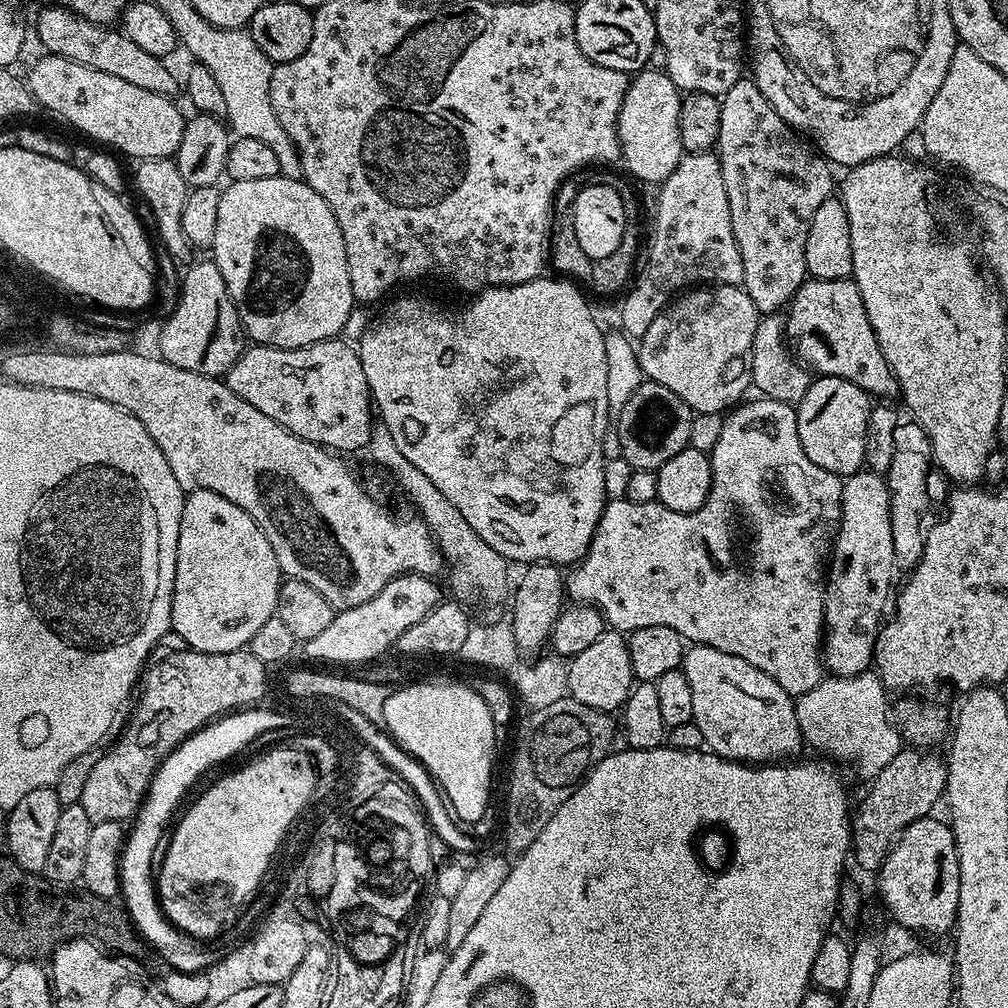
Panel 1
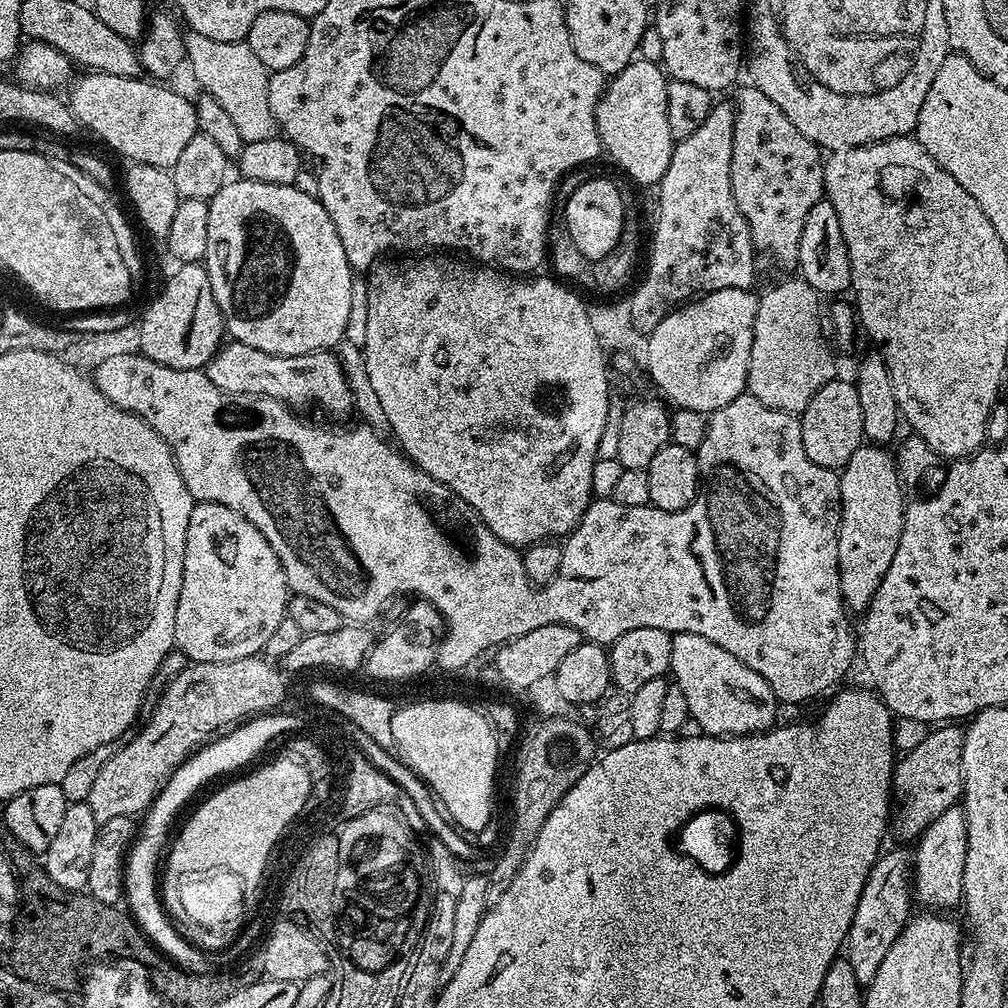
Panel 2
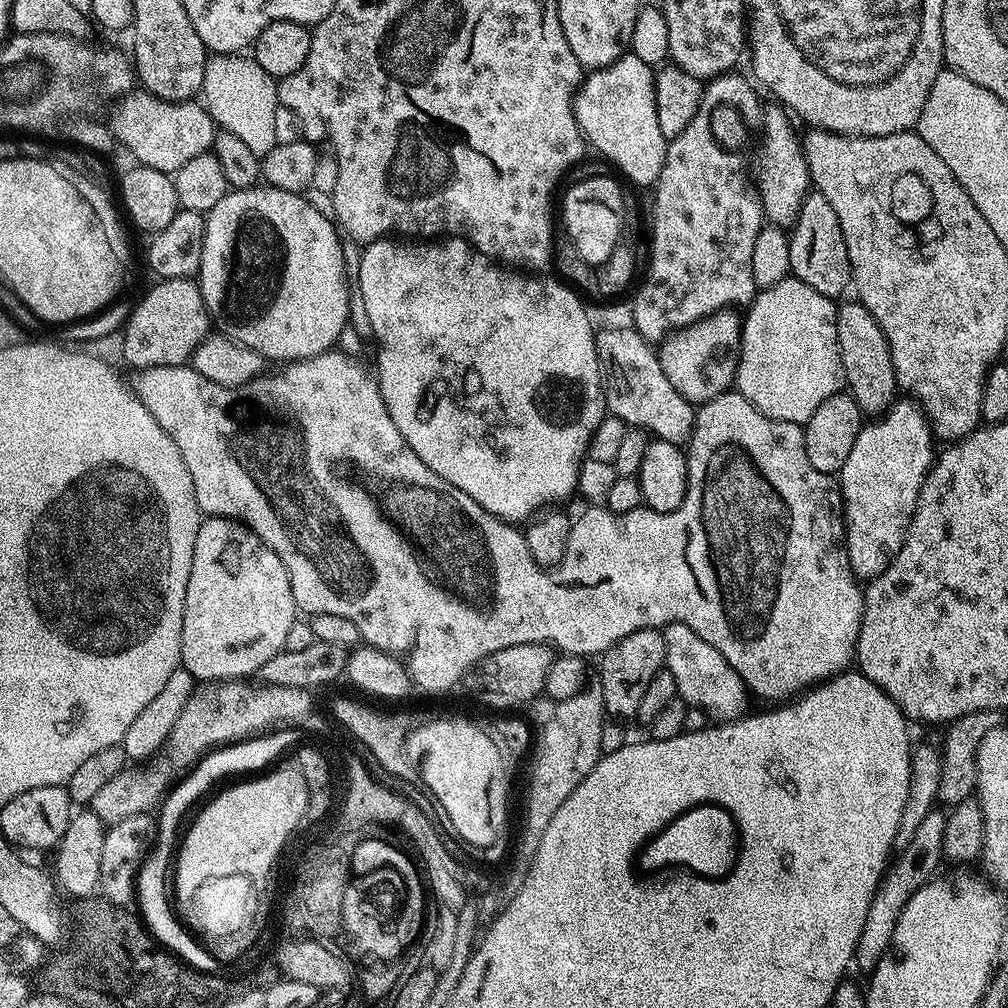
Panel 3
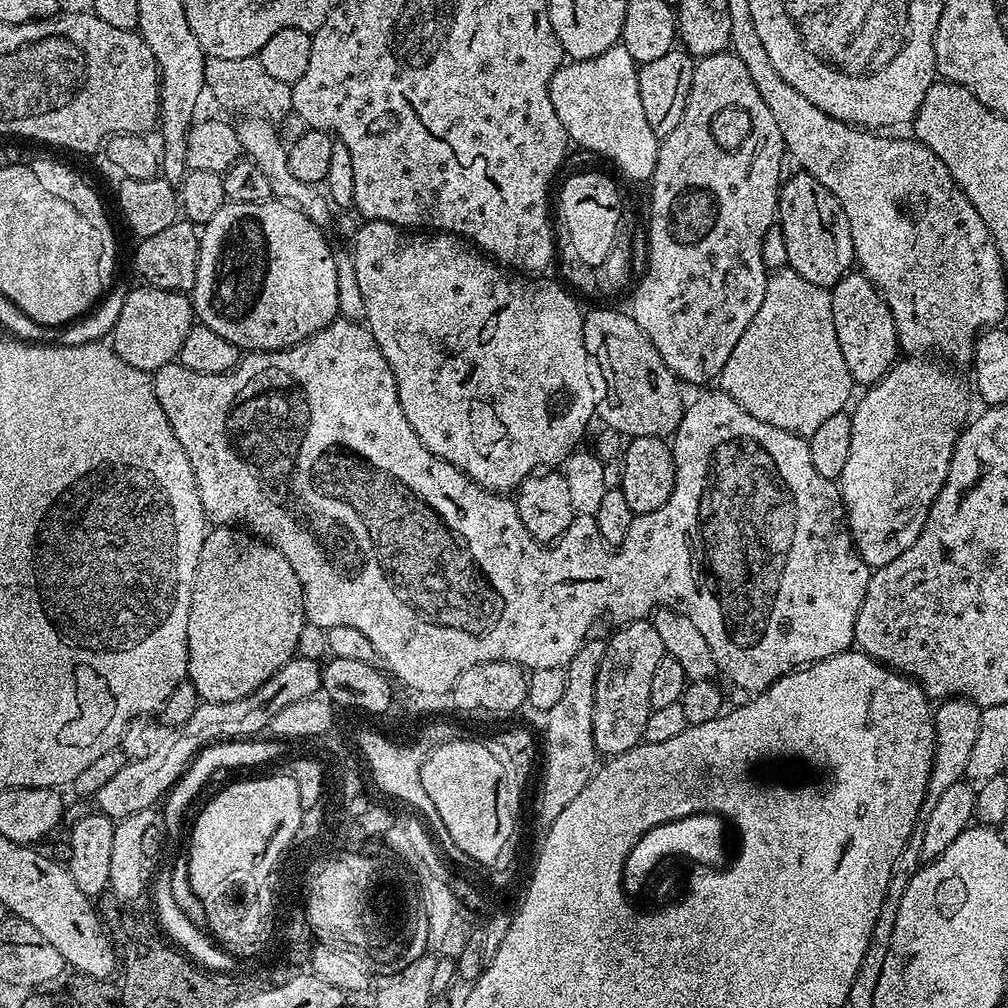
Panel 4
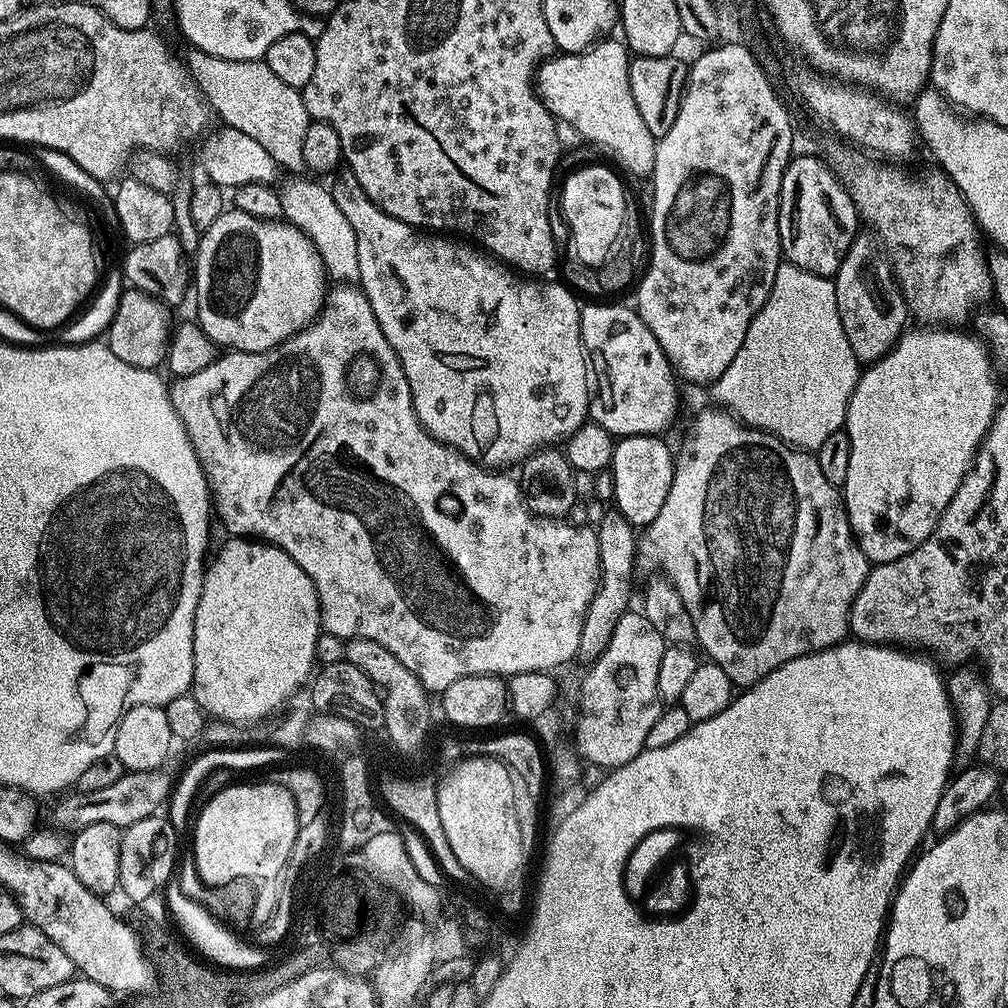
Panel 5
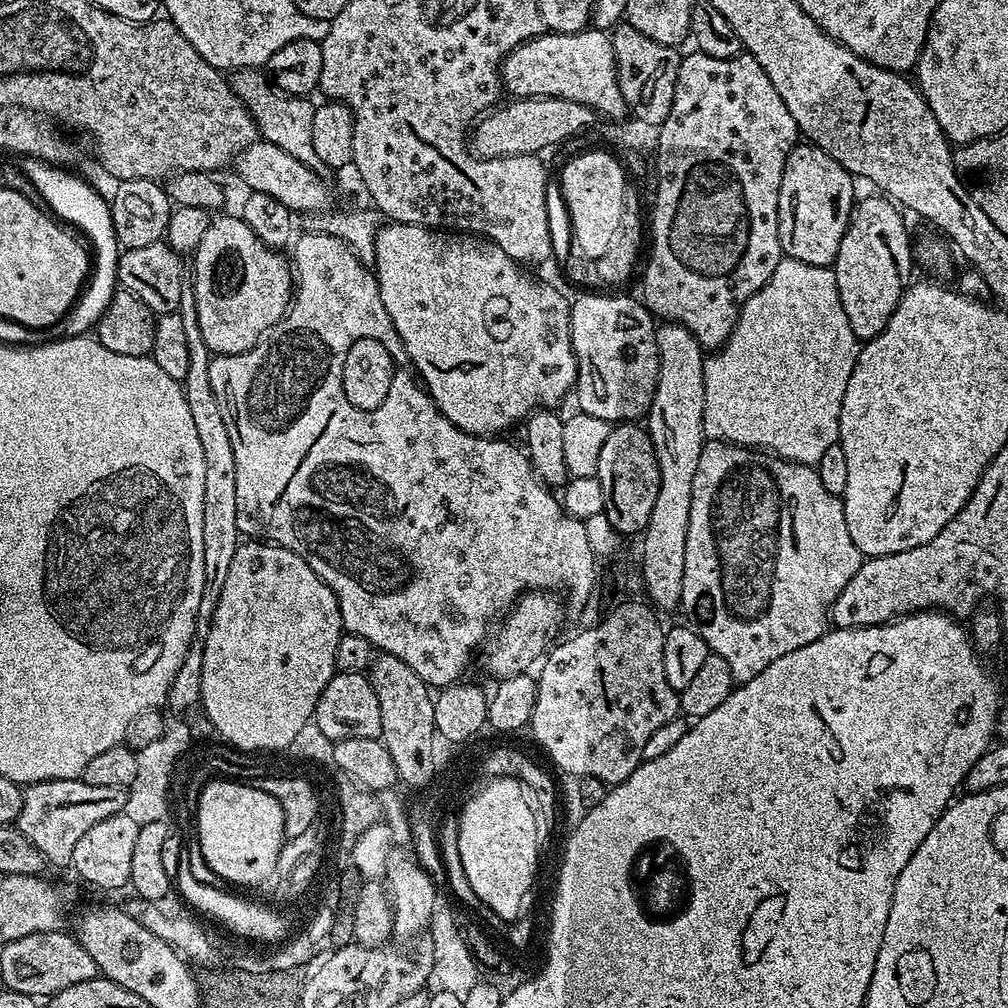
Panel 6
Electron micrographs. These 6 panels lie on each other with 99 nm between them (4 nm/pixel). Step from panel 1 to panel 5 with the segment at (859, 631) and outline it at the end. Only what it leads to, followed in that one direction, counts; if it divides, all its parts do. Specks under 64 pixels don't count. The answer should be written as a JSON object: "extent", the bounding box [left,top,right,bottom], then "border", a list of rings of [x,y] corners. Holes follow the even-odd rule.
{"extent":[842,326,1002,565],"border":[[[922,326],[905,331],[900,341],[894,347],[885,352],[879,360],[871,361],[861,371],[860,380],[856,384],[854,394],[848,400],[848,413],[844,419],[844,428],[850,438],[850,467],[846,469],[846,482],[842,485],[844,497],[844,509],[848,512],[848,521],[852,527],[855,543],[860,545],[864,555],[868,557],[873,565],[885,564],[891,560],[902,558],[910,554],[938,526],[940,515],[944,508],[950,506],[950,502],[962,486],[964,477],[973,471],[972,459],[976,451],[981,451],[982,445],[992,427],[992,420],[996,417],[996,411],[1002,403],[1000,388],[996,385],[996,376],[992,373],[992,360],[988,357],[989,345],[980,336],[971,331],[955,332],[952,326]]]}

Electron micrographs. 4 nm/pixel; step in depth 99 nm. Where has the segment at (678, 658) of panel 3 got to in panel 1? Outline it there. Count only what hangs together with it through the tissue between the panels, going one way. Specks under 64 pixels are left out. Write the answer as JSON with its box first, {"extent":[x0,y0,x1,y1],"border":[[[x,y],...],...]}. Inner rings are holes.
{"extent":[682,644,802,764],"border":[[[705,644],[689,647],[684,654],[682,671],[686,674],[686,682],[690,682],[690,695],[694,701],[692,722],[702,732],[707,751],[727,760],[739,760],[741,764],[771,764],[784,762],[802,748],[802,737],[796,705],[793,697],[788,695],[770,674],[762,674],[758,666],[750,666],[742,658],[734,658],[734,654],[726,654],[722,650],[714,650]]]}

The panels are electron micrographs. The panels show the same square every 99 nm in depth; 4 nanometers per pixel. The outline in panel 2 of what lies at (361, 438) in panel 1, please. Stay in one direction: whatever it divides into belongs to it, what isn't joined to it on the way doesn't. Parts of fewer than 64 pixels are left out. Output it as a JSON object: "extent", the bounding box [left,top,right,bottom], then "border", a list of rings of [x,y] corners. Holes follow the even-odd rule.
{"extent":[206,342,353,416],"border":[[[242,342],[225,343],[206,369],[210,382],[218,390],[235,396],[265,396],[288,405],[293,410],[304,410],[311,404],[321,404],[328,416],[344,416],[353,411],[353,398],[346,374],[337,353],[332,350],[311,352],[301,356],[266,354]]]}

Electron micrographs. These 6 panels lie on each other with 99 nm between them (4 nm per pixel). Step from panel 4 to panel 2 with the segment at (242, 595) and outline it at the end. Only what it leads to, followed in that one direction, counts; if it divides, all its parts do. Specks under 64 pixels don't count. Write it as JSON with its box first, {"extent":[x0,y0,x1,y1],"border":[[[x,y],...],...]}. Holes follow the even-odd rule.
{"extent":[174,502,289,664],"border":[[[214,502],[193,503],[192,513],[190,514],[190,526],[186,530],[182,590],[178,594],[178,610],[174,614],[175,647],[177,649],[181,648],[189,656],[187,659],[197,664],[202,662],[230,662],[234,658],[246,658],[247,656],[263,653],[266,642],[270,639],[270,634],[274,634],[274,629],[278,627],[278,622],[284,620],[288,611],[289,599],[288,579],[284,577],[284,568],[280,564],[278,554],[274,554],[274,550],[267,538],[249,520],[242,518],[242,514],[230,510],[230,506],[222,506]]]}

